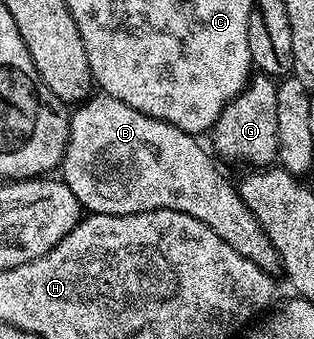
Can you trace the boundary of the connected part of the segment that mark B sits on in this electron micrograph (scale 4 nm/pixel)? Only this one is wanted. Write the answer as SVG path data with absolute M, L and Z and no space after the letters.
M94 94L70 112L70 137L60 165L60 179L66 183L68 190L72 190L72 194L76 194L87 213L127 216L167 208L192 214L192 218L204 222L212 234L220 234L232 250L244 254L244 258L256 262L256 266L266 272L277 273L282 263L276 246L272 246L268 234L264 234L264 226L260 226L256 214L248 210L232 180L230 184L229 178L214 165L215 157L202 149L202 142L199 137L190 136L168 122L140 114L140 110L132 110L132 106L116 98Z

